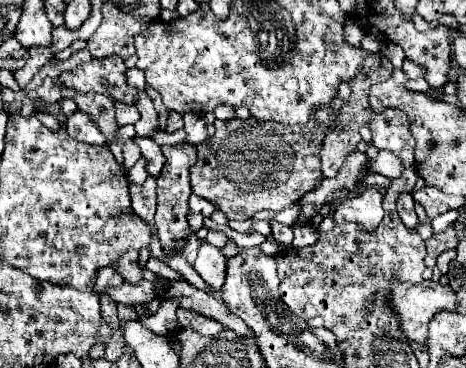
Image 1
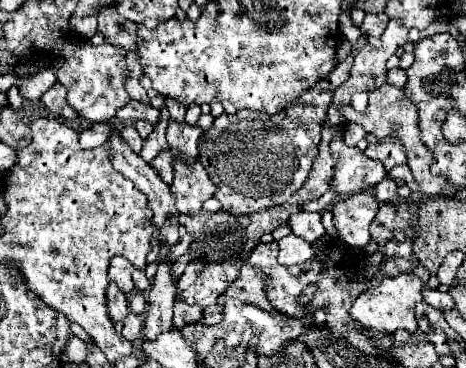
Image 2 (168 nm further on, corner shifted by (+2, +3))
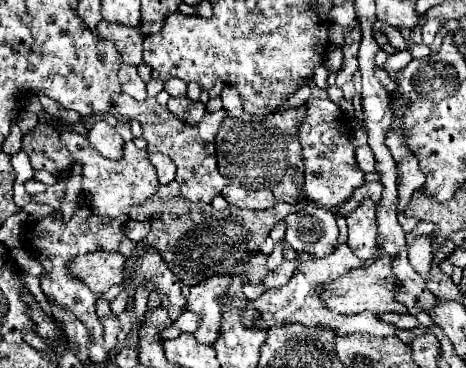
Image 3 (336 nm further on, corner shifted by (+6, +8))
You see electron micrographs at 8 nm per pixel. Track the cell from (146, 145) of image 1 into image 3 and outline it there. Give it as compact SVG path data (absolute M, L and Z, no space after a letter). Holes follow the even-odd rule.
M148 154L148 158L150 158L152 166L154 166L156 172L158 172L160 184L168 184L168 182L174 180L174 176L176 176L176 166L174 166L174 162L172 162L168 156L164 156L164 154Z

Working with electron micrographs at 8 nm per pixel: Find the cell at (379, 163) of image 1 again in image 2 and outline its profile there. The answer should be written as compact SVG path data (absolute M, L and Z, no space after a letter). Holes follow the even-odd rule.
M334 125L330 153L336 161L330 187L336 195L354 195L366 191L386 177L384 165L380 165L380 161L368 159L358 147L348 147L344 143L344 135Z

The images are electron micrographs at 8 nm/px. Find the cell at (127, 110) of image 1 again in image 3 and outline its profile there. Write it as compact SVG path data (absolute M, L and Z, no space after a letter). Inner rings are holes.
M120 92L114 96L114 112L124 118L134 118L142 124L142 138L148 142L148 152L162 152L172 158L178 168L176 182L180 184L180 196L184 196L186 200L208 204L228 184L228 180L224 180L224 176L220 176L216 168L214 154L214 136L218 132L220 120L226 118L224 110L206 114L198 126L188 128L186 124L180 124L180 120L176 120L176 116L172 116L166 108L158 106L156 98L146 98L144 102L138 102L132 96Z

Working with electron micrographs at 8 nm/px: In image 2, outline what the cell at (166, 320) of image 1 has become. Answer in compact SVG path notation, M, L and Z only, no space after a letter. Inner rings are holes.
M208 263L202 273L198 275L198 281L189 289L183 291L180 296L186 303L194 303L200 307L216 305L218 297L228 291L228 285L240 277L240 269L232 263Z

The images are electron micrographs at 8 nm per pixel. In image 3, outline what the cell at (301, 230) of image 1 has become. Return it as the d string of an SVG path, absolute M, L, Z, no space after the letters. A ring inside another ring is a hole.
M310 202L296 214L286 216L286 242L294 250L306 250L324 258L338 244L338 226L330 210Z

